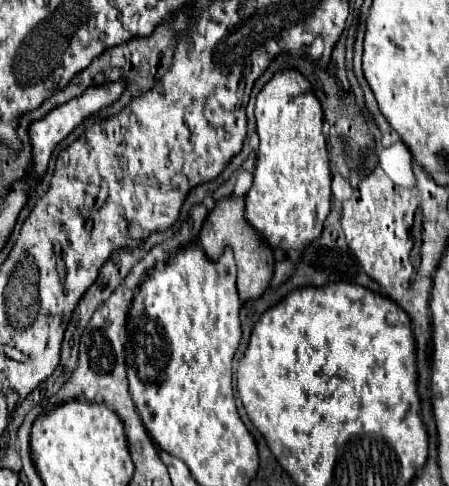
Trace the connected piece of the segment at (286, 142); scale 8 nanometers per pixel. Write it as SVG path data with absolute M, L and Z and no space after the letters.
M278 69L256 97L260 149L254 183L246 195L246 217L272 247L302 251L322 233L332 203L332 171L322 125L322 105L298 69Z

